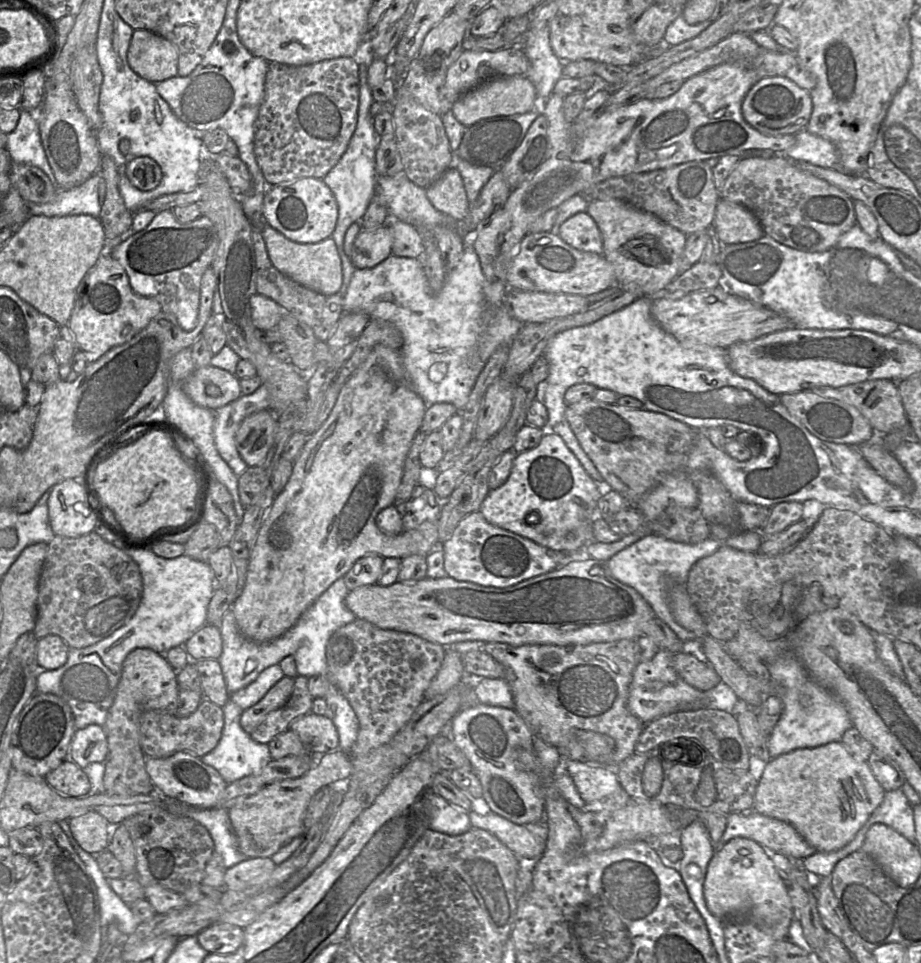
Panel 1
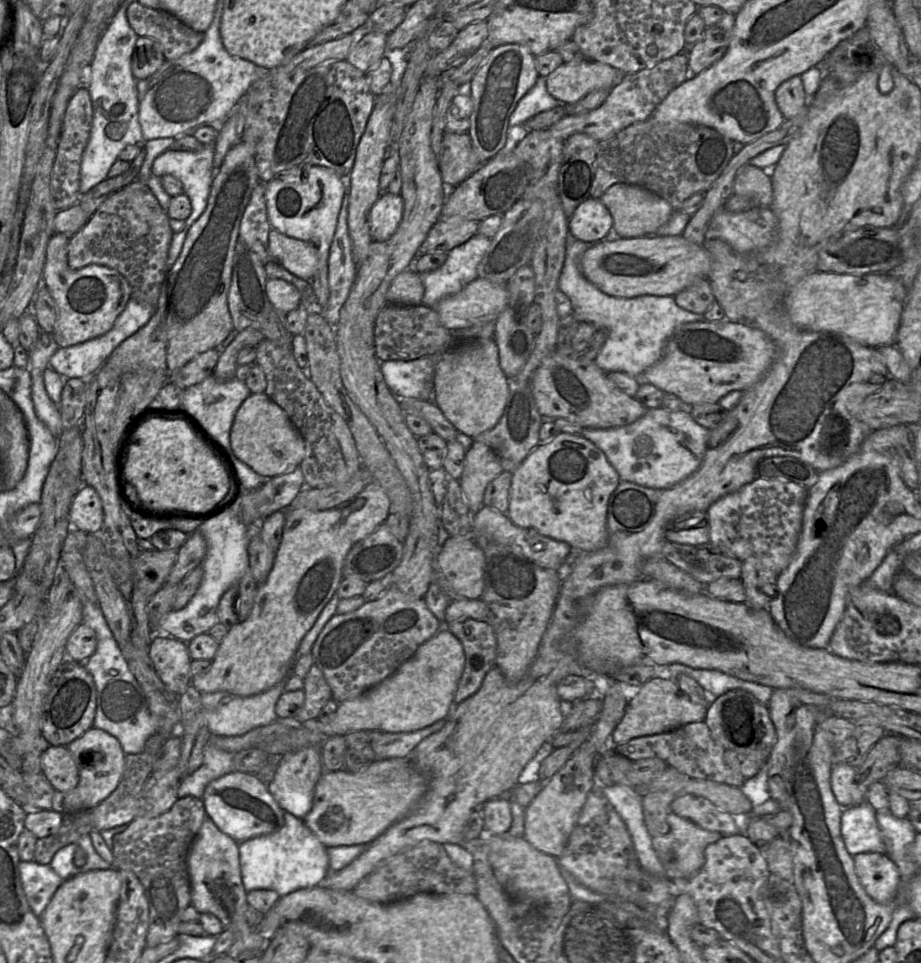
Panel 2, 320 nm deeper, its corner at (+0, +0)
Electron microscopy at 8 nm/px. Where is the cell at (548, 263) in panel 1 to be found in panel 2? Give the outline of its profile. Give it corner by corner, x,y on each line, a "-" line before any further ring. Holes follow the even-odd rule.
675,236
639,238
607,237
585,251
581,258
585,278
601,292
616,298
638,296
672,296
691,286
698,279
708,279
711,255
703,247

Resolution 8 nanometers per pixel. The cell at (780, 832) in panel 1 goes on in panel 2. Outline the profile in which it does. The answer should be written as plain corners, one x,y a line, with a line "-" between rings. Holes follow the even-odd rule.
867,802
843,810
841,835
852,857
868,852
887,854
876,820
876,810

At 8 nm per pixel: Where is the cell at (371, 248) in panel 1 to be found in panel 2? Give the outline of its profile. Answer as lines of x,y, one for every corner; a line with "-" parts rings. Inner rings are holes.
382,193
370,213
370,235
375,242
388,240
398,229
404,203
400,194

